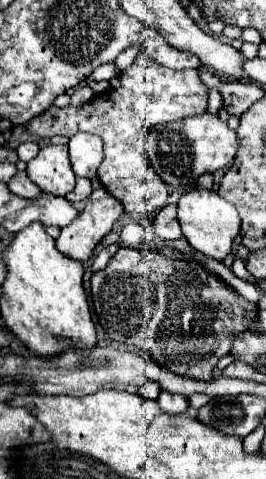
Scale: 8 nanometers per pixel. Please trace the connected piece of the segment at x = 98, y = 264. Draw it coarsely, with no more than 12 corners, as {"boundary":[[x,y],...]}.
{"boundary":[[109,245],[95,257],[91,271],[105,269],[109,259],[119,249],[117,245]]}

